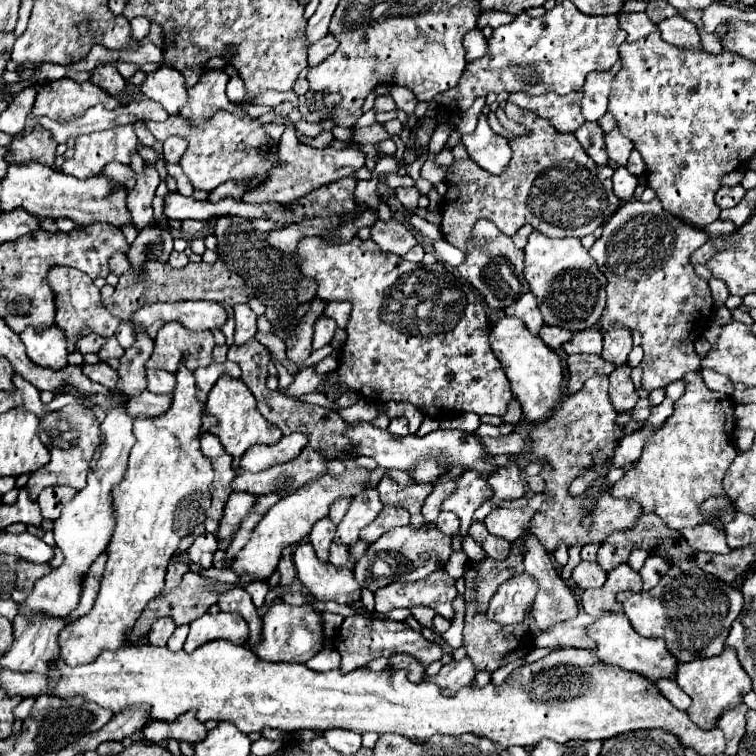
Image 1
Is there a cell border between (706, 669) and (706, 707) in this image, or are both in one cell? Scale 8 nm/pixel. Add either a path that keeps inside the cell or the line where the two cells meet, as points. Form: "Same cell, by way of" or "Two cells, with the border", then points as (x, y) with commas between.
Same cell, by way of (708, 688)

